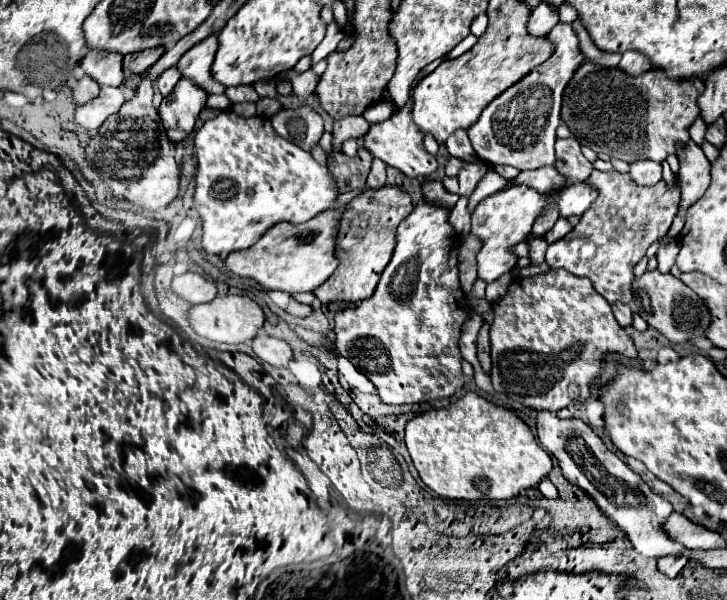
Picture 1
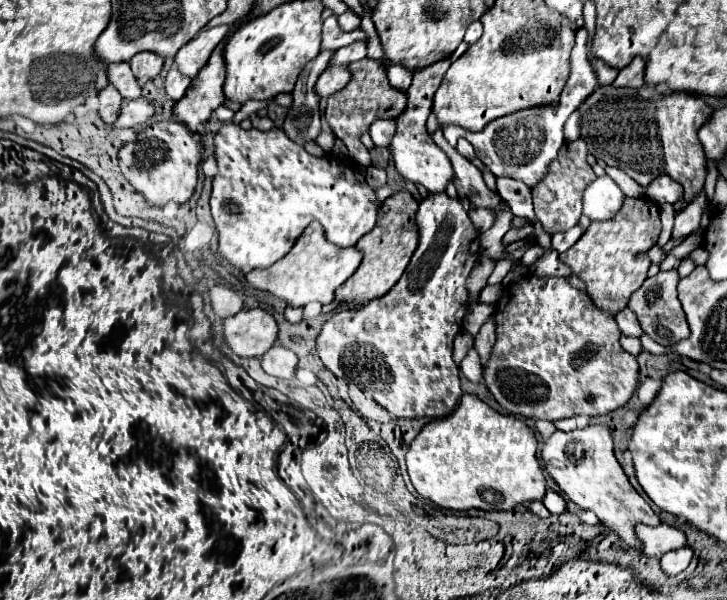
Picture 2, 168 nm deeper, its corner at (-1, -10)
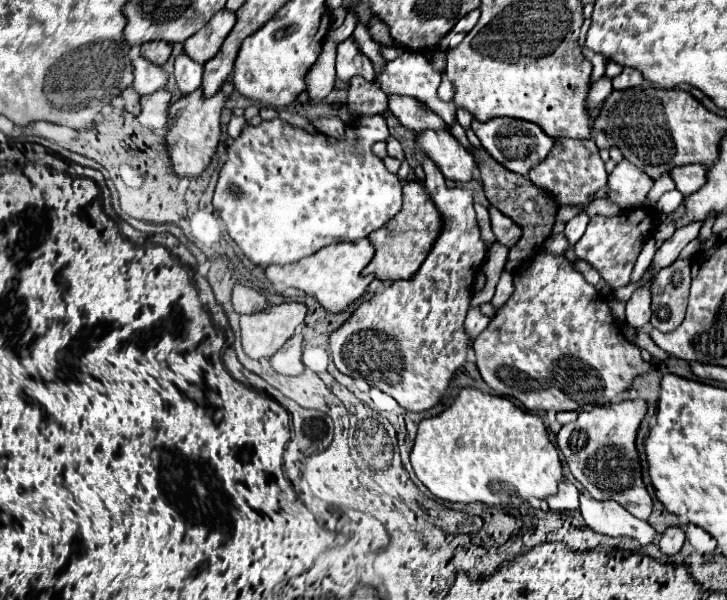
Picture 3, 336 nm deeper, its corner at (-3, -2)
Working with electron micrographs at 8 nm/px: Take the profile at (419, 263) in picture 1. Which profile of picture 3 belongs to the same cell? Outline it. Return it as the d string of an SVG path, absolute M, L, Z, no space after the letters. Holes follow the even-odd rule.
M424 160L426 180L424 186L430 192L434 204L438 206L444 228L428 254L426 262L410 280L396 280L384 292L374 294L368 302L362 302L352 318L330 334L330 350L336 368L352 378L364 378L370 386L390 394L402 408L410 412L424 412L436 406L446 392L454 372L464 366L470 352L470 336L464 330L464 318L470 306L474 278L484 262L486 246L480 238L476 224L476 214L472 206L472 190L448 190L440 168L432 160Z

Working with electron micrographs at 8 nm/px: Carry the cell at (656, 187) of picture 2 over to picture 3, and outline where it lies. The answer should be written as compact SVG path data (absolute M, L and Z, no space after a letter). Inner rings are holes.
M700 164L678 166L678 168L672 168L672 178L676 182L676 190L680 190L684 196L690 196L706 184L708 170Z

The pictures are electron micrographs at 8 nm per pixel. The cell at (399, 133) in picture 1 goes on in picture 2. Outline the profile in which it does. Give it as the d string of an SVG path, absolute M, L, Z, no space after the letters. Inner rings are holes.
M440 60L436 64L432 64L430 68L418 70L414 74L412 86L408 88L406 96L408 96L408 106L406 112L402 112L402 116L396 118L396 134L388 146L390 156L394 160L394 166L398 170L398 174L414 184L422 184L426 190L430 192L444 192L446 184L452 180L454 170L450 160L446 158L446 154L434 144L434 140L428 136L426 132L426 120L430 116L430 108L432 108L432 96L438 90L446 70L450 68L450 60Z

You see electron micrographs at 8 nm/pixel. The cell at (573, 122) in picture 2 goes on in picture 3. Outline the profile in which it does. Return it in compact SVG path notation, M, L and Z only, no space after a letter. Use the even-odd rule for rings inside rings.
M600 78L600 80L596 80L594 84L592 84L592 88L590 88L590 94L588 94L588 108L592 110L592 112L596 112L596 108L608 98L608 94L612 92L612 80L610 78Z

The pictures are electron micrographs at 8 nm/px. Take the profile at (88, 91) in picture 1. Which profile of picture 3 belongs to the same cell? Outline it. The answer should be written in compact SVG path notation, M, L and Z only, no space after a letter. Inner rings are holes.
M130 86L130 88L126 88L126 90L122 92L122 98L126 100L126 110L132 112L134 116L138 116L138 114L140 114L140 94L136 94L134 88Z

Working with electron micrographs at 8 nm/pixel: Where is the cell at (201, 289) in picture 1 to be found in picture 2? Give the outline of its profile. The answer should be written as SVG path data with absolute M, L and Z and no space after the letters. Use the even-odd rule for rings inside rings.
M218 284L218 286L208 288L206 292L208 292L210 306L216 312L216 316L226 318L226 316L232 316L234 312L242 310L242 300L232 288L226 288L226 286Z

